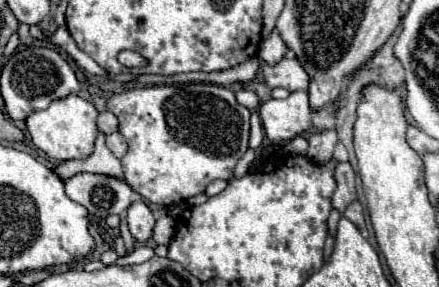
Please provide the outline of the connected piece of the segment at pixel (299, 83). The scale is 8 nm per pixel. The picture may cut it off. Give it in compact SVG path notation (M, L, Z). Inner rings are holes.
M282 60L278 66L268 66L266 62L262 64L262 74L266 84L270 88L286 88L290 92L296 90L308 90L310 86L310 76L302 68L298 60Z

